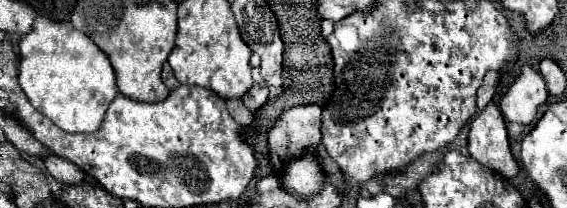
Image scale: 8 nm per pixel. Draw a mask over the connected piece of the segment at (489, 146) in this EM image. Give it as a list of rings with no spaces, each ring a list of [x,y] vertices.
[[[488,103],[486,109],[482,109],[476,119],[472,119],[466,147],[470,157],[492,171],[504,177],[514,177],[518,173],[518,165],[508,147],[502,111],[494,103]]]

